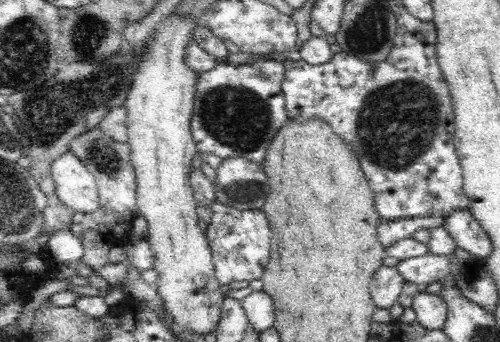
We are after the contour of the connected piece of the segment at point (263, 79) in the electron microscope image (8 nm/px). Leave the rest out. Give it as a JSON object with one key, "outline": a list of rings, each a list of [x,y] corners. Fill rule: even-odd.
{"outline":[[[272,60],[240,66],[217,63],[214,68],[199,74],[190,120],[198,153],[214,154],[223,160],[244,158],[262,165],[272,138],[289,121],[281,88],[284,76],[283,62]]]}

